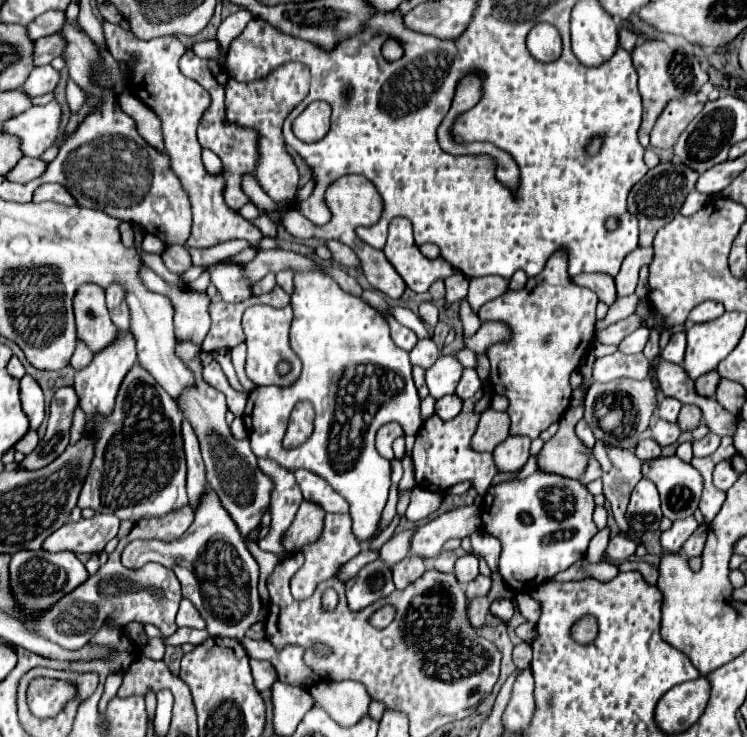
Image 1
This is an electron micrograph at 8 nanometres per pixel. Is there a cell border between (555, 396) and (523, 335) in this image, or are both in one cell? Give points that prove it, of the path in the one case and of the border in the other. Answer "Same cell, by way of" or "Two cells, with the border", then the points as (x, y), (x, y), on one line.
Same cell, by way of (541, 380), (526, 347)

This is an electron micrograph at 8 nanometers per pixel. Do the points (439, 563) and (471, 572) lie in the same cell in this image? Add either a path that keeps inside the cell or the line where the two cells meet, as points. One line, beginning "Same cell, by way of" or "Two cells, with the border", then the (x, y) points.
Two cells, with the border (454, 573), (455, 565), (458, 561), (458, 558), (461, 558), (462, 556), (469, 554)

